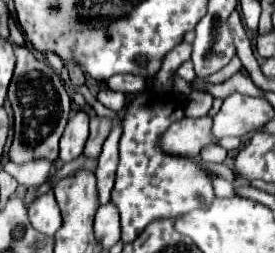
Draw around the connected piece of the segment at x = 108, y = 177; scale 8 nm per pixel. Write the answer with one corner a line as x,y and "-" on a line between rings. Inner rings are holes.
66,67
61,70
61,78
72,90
85,96
86,102
94,109
96,116
110,118
110,122
112,122
112,130
110,130
110,134
108,134
108,138
102,146
102,154
98,158
98,168
94,172
96,174
96,186
98,186
98,202
108,204
110,202
110,192
112,192
112,186
114,186
116,166
118,166
118,142
120,142
120,136
122,136
122,118
120,118
118,112
100,104
86,85
74,86

